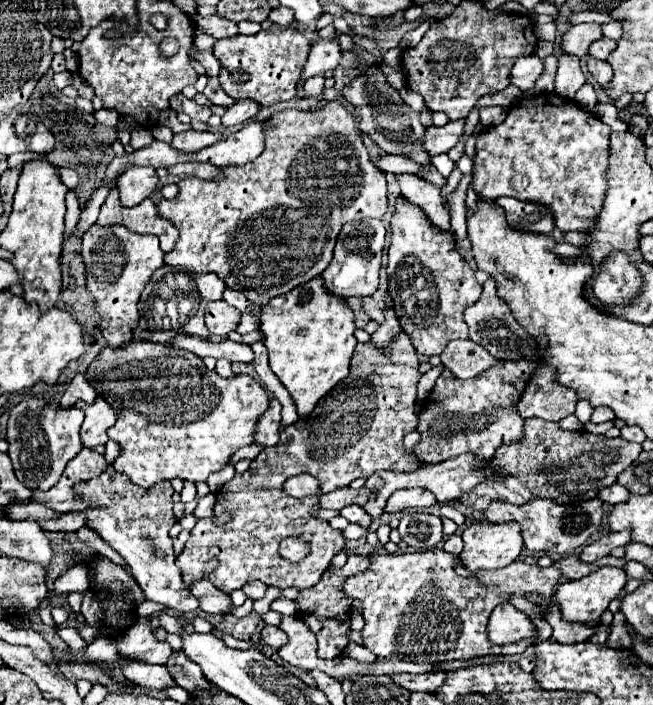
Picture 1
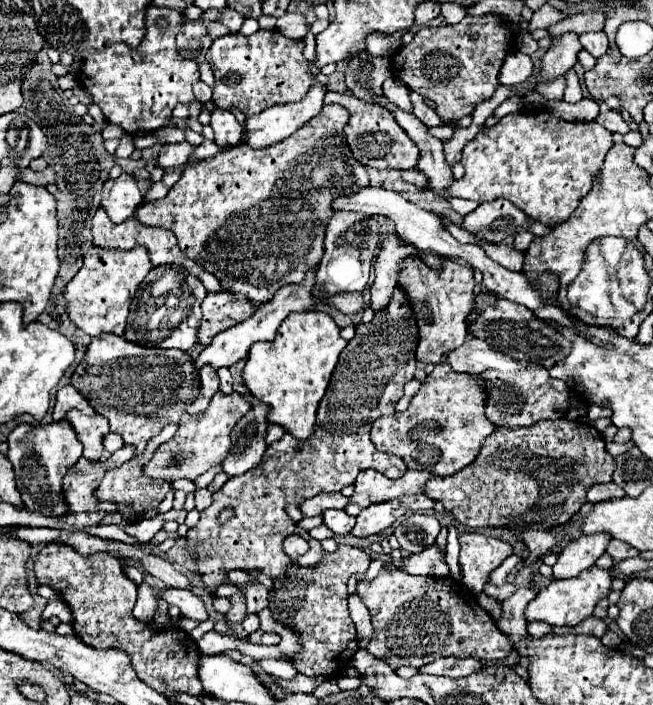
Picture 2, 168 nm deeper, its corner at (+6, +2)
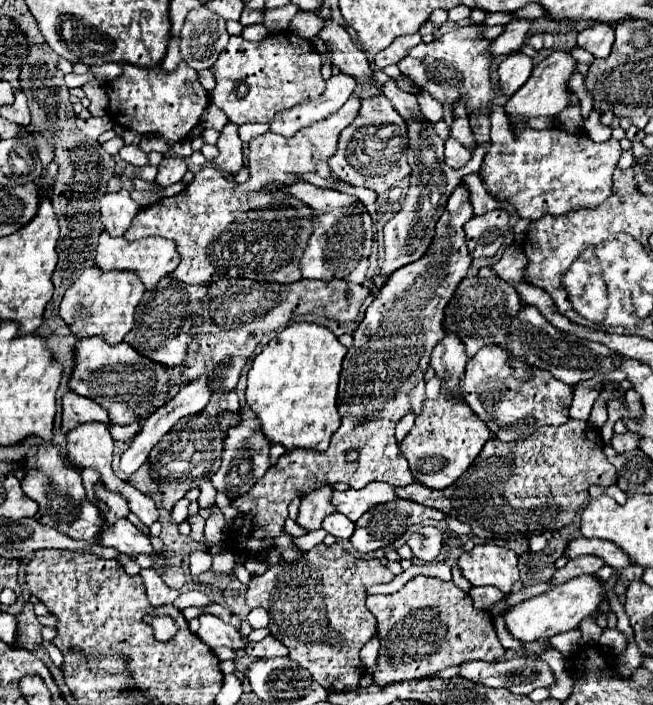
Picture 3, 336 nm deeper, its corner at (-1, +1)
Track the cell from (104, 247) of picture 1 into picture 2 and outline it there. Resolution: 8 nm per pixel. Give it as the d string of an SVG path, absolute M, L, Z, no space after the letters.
M91 248L85 254L83 268L63 288L63 296L67 302L65 310L69 318L77 328L81 328L89 336L99 336L101 332L121 336L129 314L129 304L151 268L153 268L151 262L147 262L147 250L123 252L123 250Z

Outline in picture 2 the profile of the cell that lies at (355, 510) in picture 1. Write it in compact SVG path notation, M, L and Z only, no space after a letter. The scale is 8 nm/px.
M327 510L321 514L323 524L333 532L333 534L349 534L351 528L355 526L355 518L347 516L345 510Z

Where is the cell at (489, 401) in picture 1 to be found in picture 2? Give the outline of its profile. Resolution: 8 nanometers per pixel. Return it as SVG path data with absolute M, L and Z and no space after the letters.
M439 364L411 398L405 412L395 412L373 422L371 440L377 450L403 458L411 470L429 470L439 478L451 476L475 460L481 442L495 430L483 414L483 400L479 382L465 374L455 374L447 364Z

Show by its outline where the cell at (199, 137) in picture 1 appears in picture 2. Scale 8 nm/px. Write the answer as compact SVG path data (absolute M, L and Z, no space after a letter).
M189 142L163 144L161 150L159 150L157 164L163 170L167 170L167 168L179 168L179 166L183 166L189 160L191 154L193 154L193 146Z

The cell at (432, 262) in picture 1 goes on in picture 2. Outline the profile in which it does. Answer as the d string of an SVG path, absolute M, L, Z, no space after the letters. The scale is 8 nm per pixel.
M407 258L399 286L407 292L409 302L413 306L413 312L417 316L419 326L419 346L417 346L417 360L425 364L441 364L447 360L447 354L453 352L457 346L461 346L467 338L467 310L471 310L473 302L473 270L463 268L455 260L443 258L443 270L433 272L423 266L419 258Z

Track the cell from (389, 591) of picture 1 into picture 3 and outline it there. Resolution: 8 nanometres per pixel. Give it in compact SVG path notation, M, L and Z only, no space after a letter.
M416 575L396 593L370 595L366 607L378 619L382 645L374 671L378 685L432 677L450 665L466 661L498 661L506 653L494 631L492 613L476 609L470 595L458 589L452 581L446 583L434 577Z

